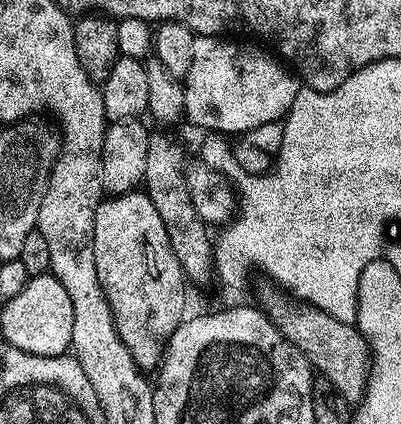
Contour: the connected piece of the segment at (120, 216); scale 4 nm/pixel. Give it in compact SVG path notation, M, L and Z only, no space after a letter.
M135 190L126 195L113 195L97 206L94 213L94 265L98 269L102 293L106 293L106 301L114 317L118 337L124 342L126 349L130 351L130 357L141 371L155 372L164 358L168 338L186 318L186 280L184 270L178 265L178 257L174 257L170 237L166 237L166 225L162 225L162 217L158 217L158 209L154 209L154 201L150 201L147 193Z

